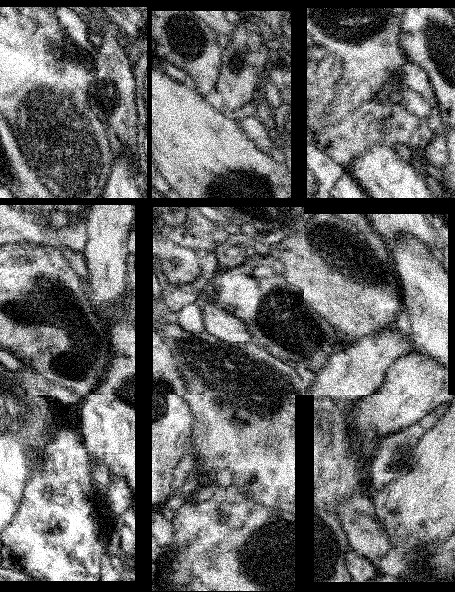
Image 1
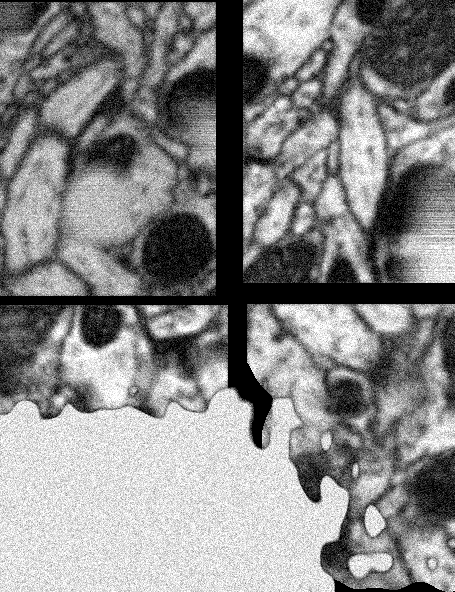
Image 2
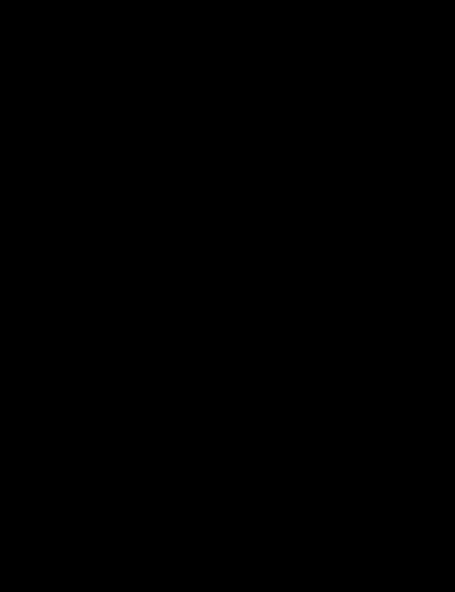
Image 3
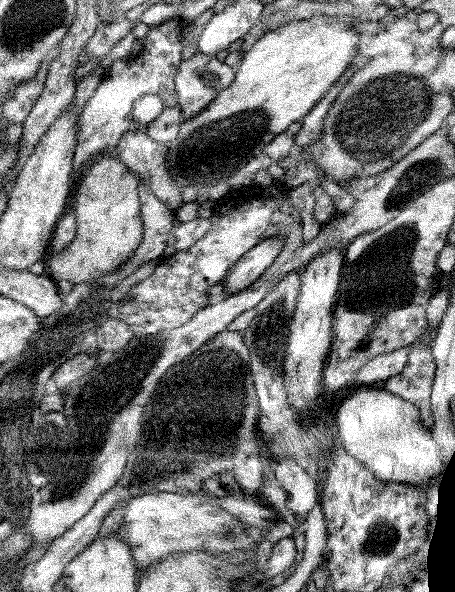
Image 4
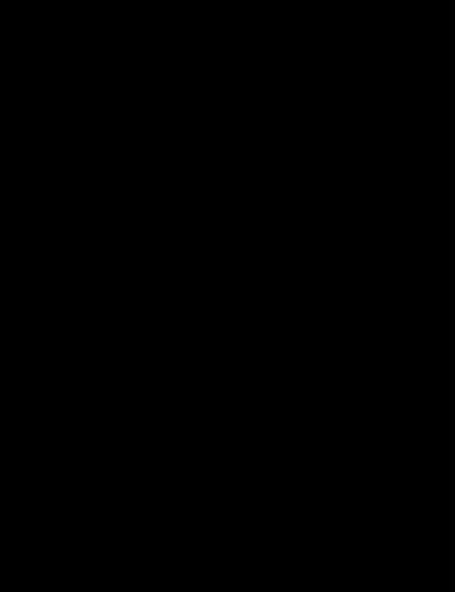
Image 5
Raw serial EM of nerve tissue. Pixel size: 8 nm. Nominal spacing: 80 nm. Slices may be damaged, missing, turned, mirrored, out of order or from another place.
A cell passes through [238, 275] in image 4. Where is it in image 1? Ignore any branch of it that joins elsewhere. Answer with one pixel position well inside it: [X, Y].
[219, 324]

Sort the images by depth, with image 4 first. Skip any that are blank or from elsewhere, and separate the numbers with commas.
4, 2, 1

